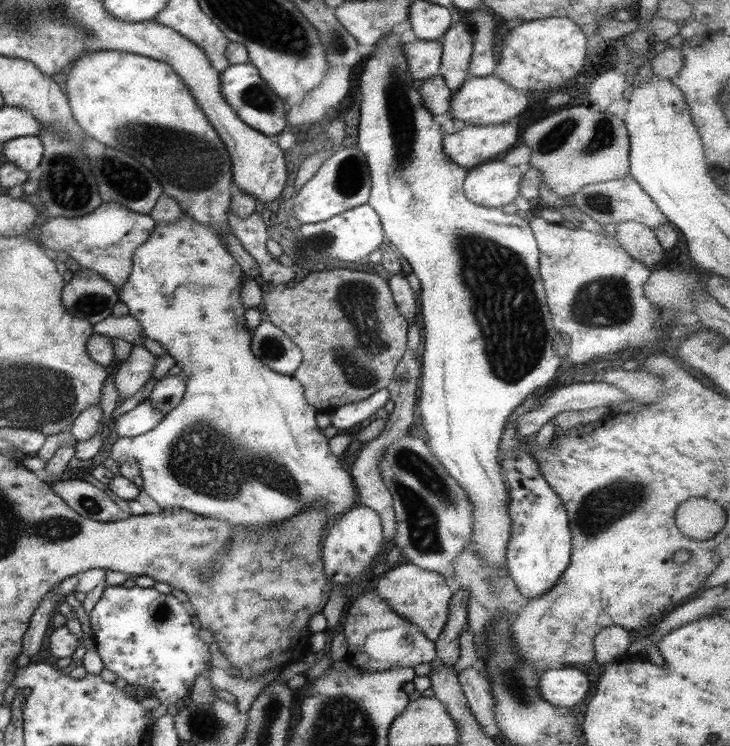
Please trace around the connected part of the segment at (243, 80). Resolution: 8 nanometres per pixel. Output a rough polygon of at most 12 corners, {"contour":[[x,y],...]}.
{"contour":[[251,63],[221,74],[222,96],[266,137],[288,129],[288,106]]}

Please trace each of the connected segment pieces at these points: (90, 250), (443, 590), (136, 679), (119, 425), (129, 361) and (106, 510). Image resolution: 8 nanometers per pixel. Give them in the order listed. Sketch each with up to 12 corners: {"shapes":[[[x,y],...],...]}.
{"shapes":[[[116,201],[50,218],[40,240],[120,294],[157,222]],[[402,563],[376,592],[435,641],[453,593],[443,574]],[[107,585],[90,614],[104,668],[182,702],[211,655],[189,606]],[[145,400],[117,417],[119,438],[150,432],[164,414]],[[133,345],[114,376],[120,402],[148,382],[156,357]],[[82,480],[54,482],[51,490],[83,518],[117,522],[110,496]]]}

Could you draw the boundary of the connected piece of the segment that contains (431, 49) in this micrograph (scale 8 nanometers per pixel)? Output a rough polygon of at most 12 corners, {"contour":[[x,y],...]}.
{"contour":[[439,41],[403,44],[413,80],[439,75]]}

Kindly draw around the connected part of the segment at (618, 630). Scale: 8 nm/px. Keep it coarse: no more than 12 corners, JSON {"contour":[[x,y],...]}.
{"contour":[[621,626],[603,628],[594,639],[596,662],[626,656],[633,640]]}

